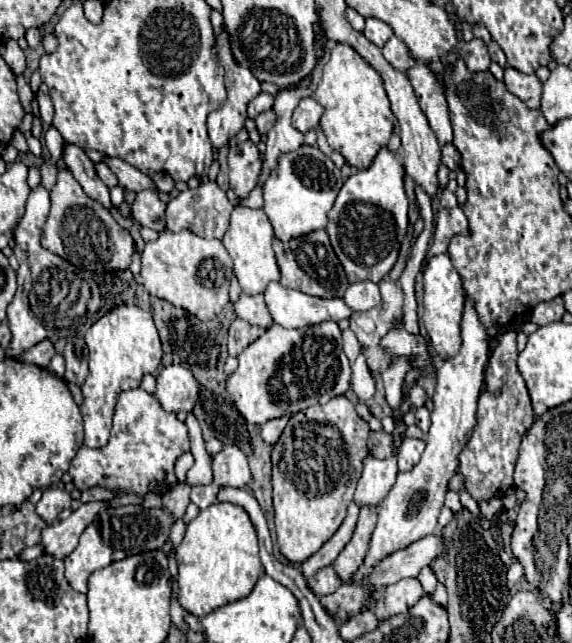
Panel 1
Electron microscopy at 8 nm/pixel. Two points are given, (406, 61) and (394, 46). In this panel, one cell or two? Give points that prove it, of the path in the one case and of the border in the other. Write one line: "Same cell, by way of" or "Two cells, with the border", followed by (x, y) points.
Same cell, by way of (400, 53)

